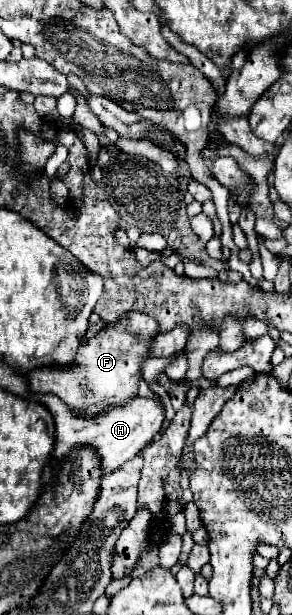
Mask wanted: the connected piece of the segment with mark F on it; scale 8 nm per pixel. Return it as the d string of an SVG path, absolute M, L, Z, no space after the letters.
M134 313L130 321L126 319L108 325L96 337L88 339L86 345L80 347L78 363L74 367L68 369L44 367L32 371L28 377L30 387L34 393L52 393L72 407L88 407L96 401L108 401L108 403L130 401L138 393L140 363L144 357L150 357L148 347L156 333L158 333L158 323L152 317L144 313Z

